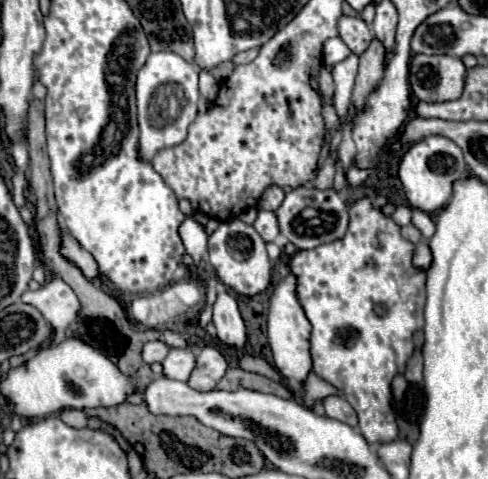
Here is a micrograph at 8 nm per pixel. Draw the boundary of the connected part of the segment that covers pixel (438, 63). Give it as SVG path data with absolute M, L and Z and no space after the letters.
M416 54L410 62L410 88L422 102L448 102L462 96L466 66L454 56Z

